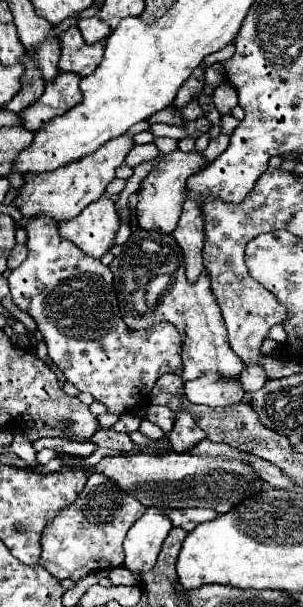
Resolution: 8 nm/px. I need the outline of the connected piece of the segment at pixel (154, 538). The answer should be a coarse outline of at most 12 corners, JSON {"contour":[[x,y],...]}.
{"contour":[[147,507],[125,537],[125,567],[151,569],[173,525]]}

